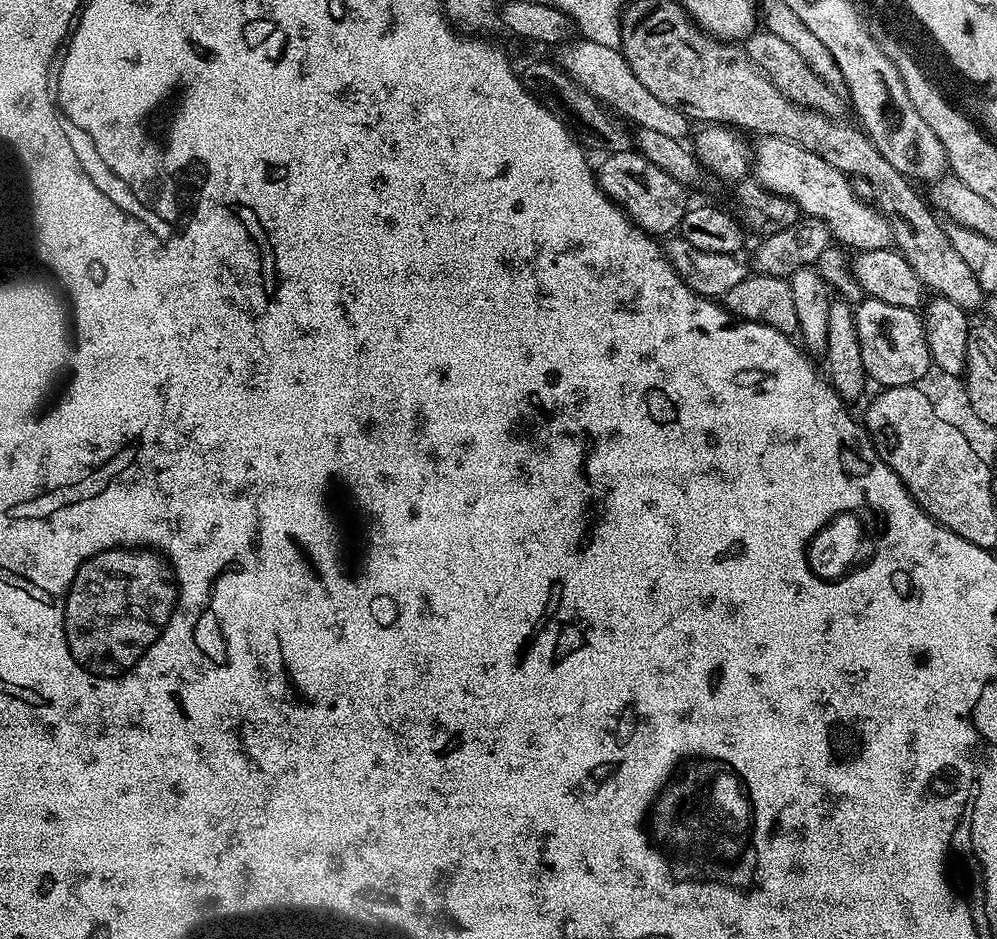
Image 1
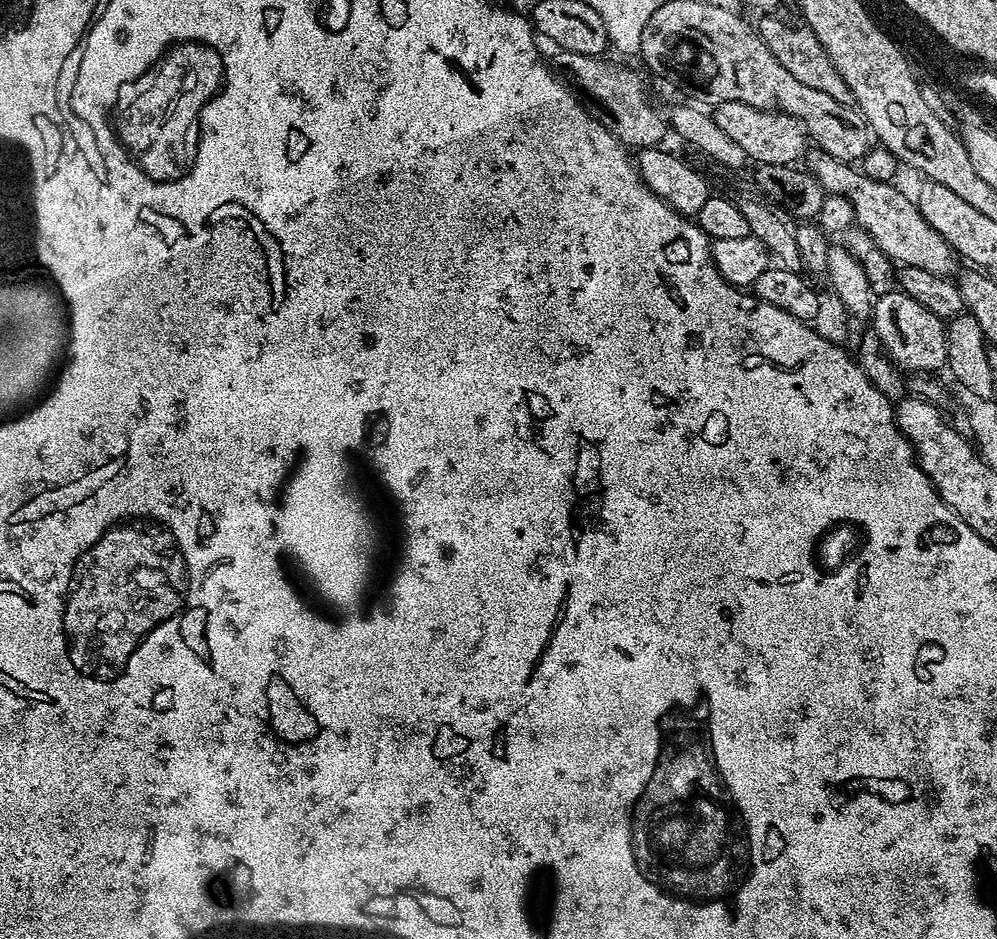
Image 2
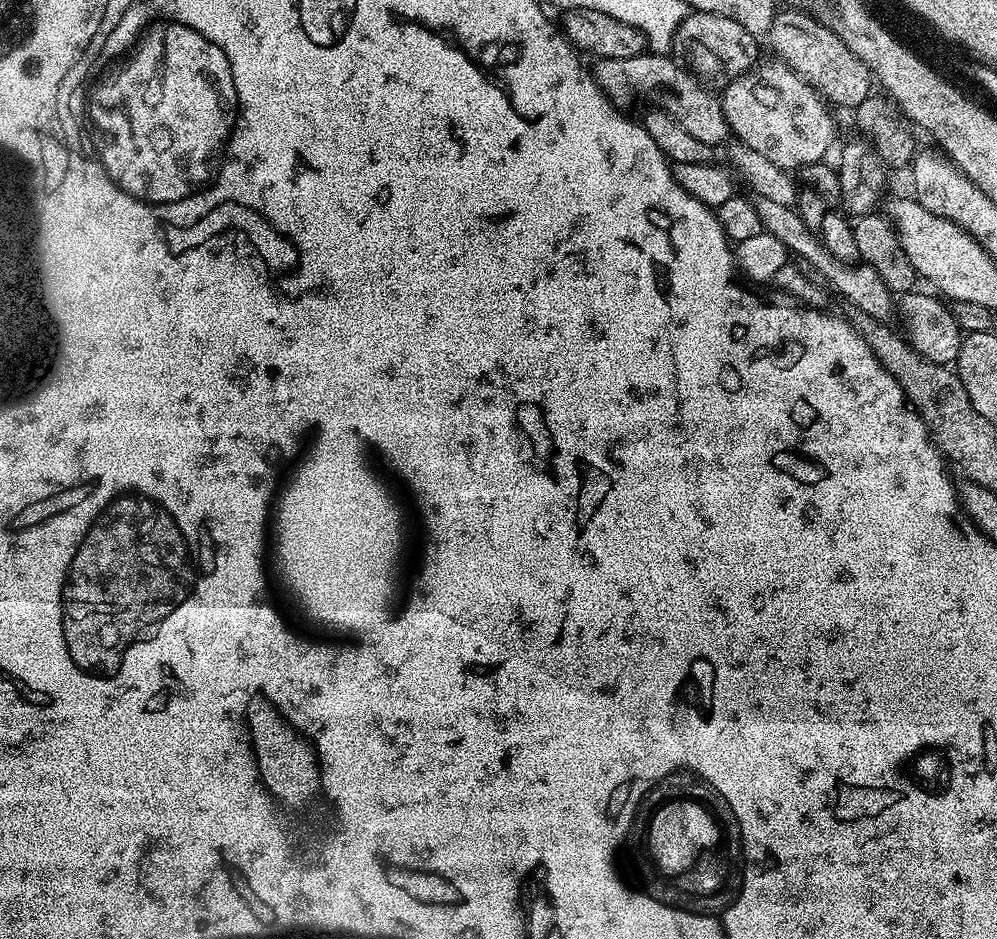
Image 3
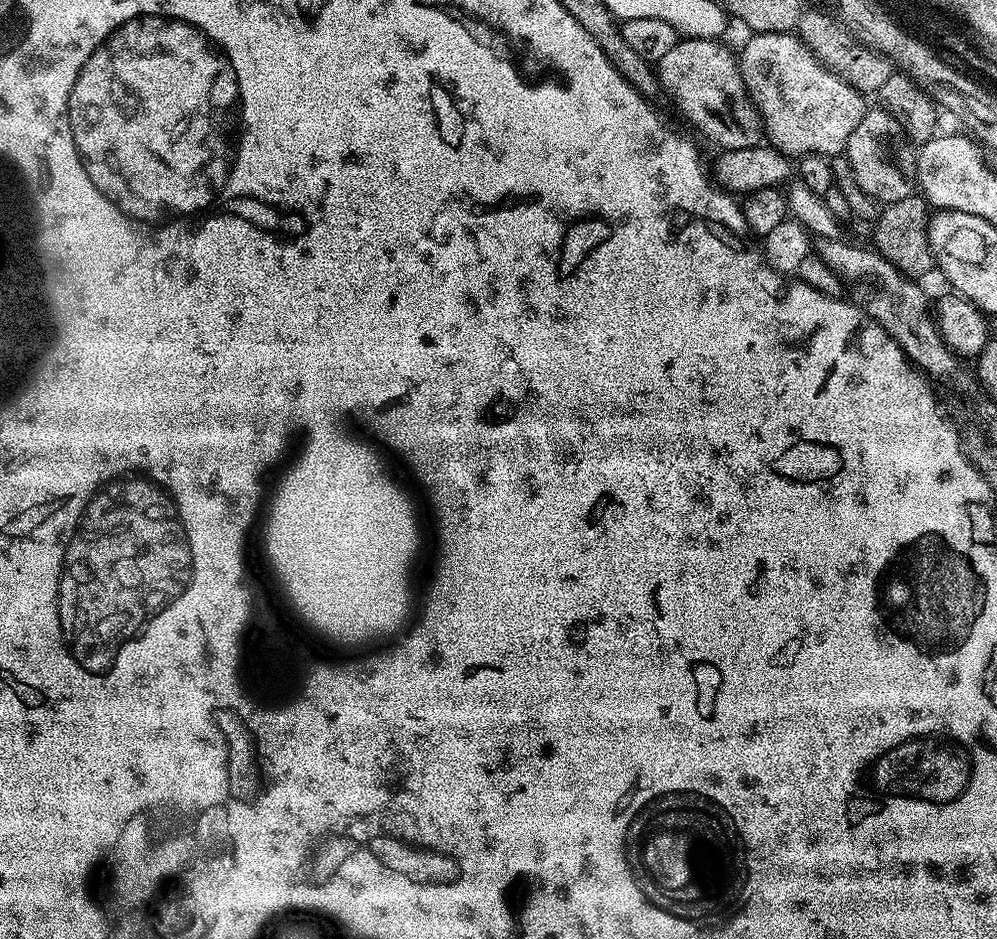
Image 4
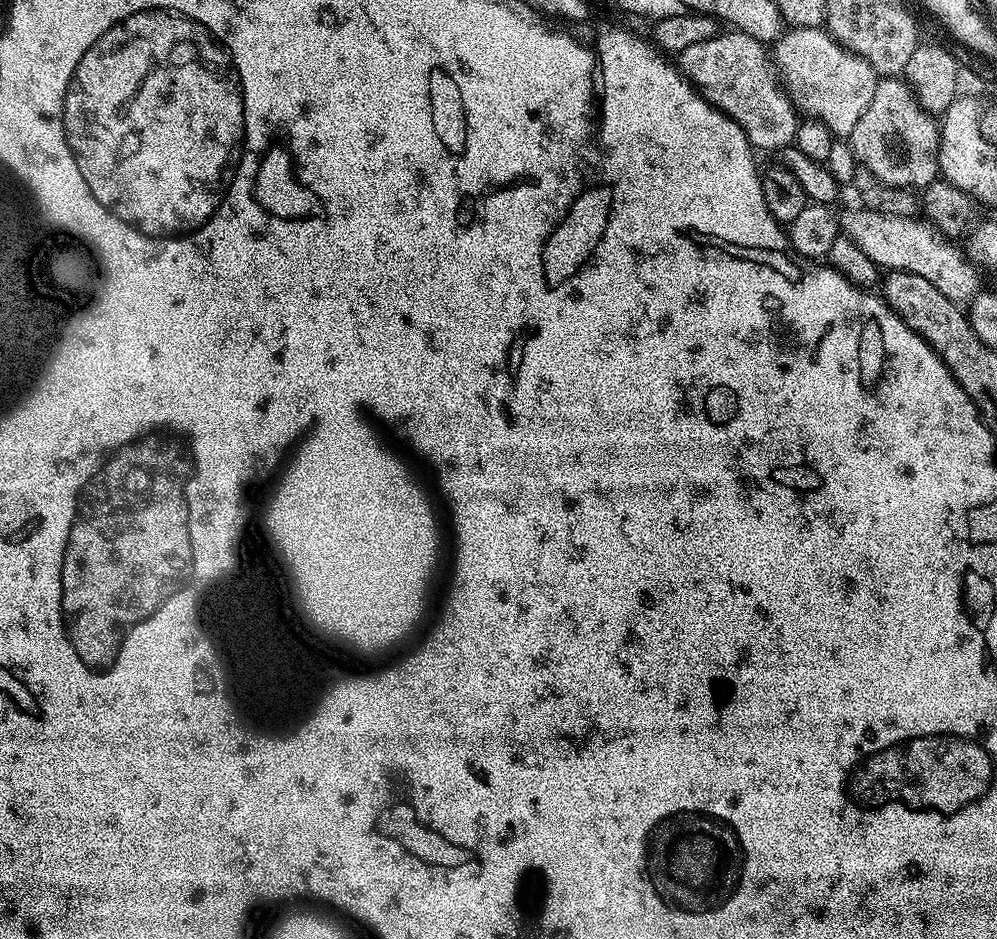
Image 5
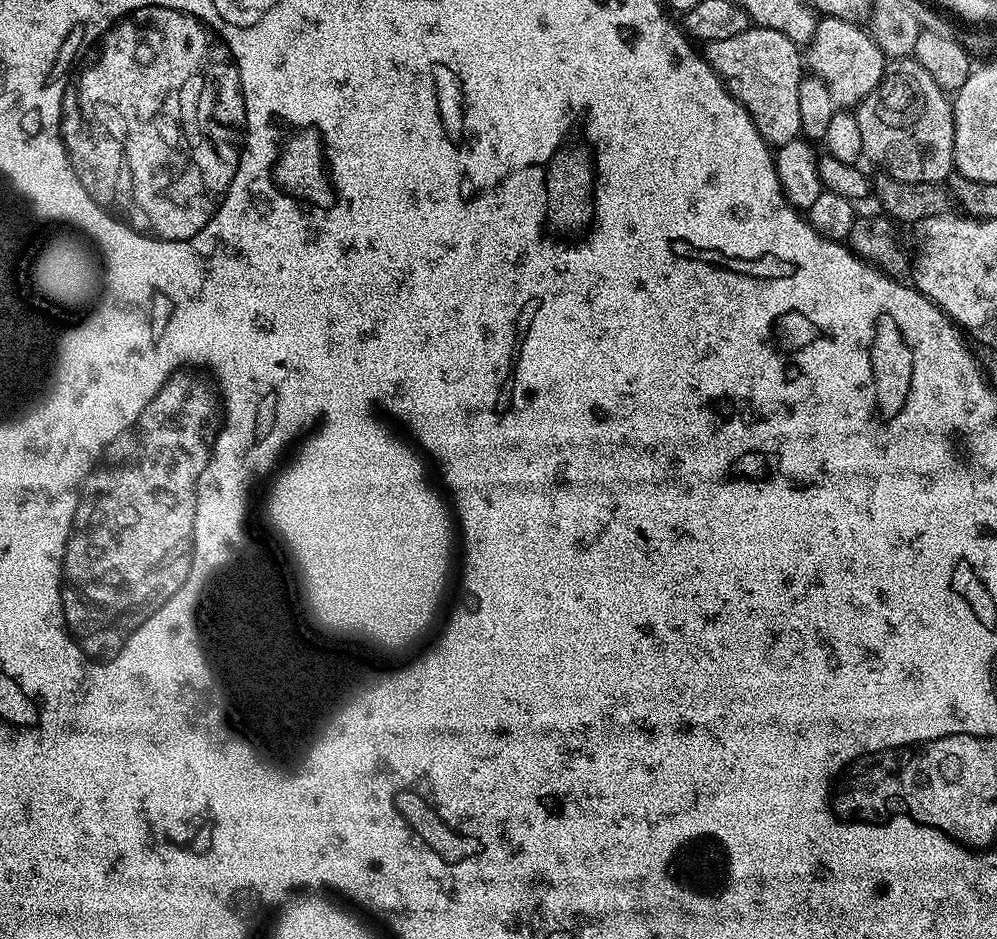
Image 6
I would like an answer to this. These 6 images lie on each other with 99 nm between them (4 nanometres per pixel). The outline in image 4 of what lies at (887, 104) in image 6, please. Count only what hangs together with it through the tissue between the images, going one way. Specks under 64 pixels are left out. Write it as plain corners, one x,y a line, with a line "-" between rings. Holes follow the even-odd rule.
883,106
869,107
864,113
862,122
854,126
850,142
846,149
846,159
853,168
858,186
870,198
887,206
917,191
916,155
904,127
895,116
891,116

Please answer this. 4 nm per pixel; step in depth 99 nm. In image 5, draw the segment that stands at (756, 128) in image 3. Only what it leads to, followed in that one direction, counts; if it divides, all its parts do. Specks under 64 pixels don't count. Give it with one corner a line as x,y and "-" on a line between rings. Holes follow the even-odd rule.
789,27
781,32
778,39
771,45
770,55
784,85
784,90
791,98
797,113
813,120
819,120
832,132
833,137
851,137
854,126
858,126
858,118
862,118
862,114
866,114
866,110
870,106
870,98
874,98
878,79
876,71
861,56
847,52
823,27

